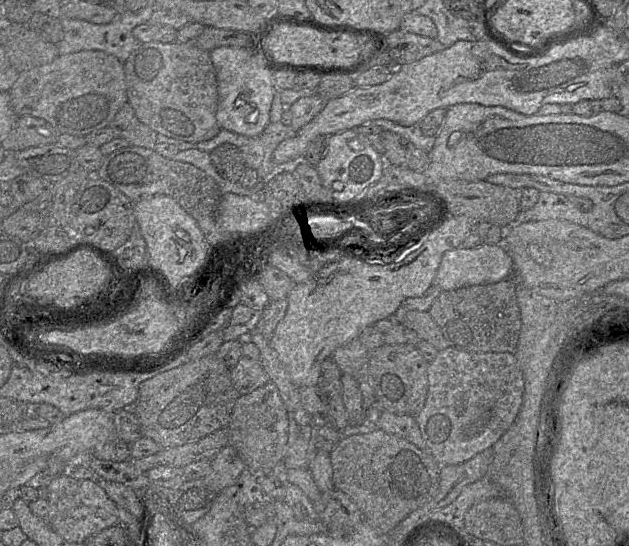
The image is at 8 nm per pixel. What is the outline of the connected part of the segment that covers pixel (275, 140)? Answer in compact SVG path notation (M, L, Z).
M281 121L269 122L260 135L252 137L221 129L213 138L199 142L196 149L210 153L221 144L233 144L239 149L246 167L256 170L263 182L283 171L291 170L295 165L276 164L272 160L272 154L281 141L293 137L296 132L290 125L284 125Z

